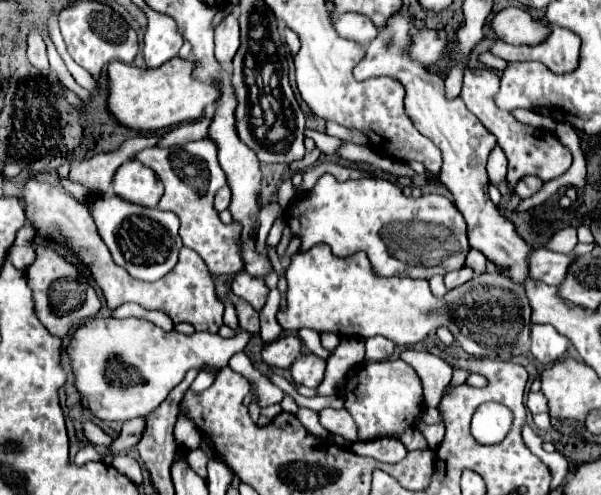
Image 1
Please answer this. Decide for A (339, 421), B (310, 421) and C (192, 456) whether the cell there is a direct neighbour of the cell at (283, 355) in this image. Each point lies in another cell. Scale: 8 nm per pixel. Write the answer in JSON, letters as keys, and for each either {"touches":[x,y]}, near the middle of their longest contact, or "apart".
{"A":"apart","B":"apart","C":"apart"}

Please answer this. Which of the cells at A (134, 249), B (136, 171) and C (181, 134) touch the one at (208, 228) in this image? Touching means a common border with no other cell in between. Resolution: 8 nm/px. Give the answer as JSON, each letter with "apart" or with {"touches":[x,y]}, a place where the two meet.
{"A":{"touches":[178,221]},"B":{"touches":[155,175]},"C":{"touches":[181,144]}}

